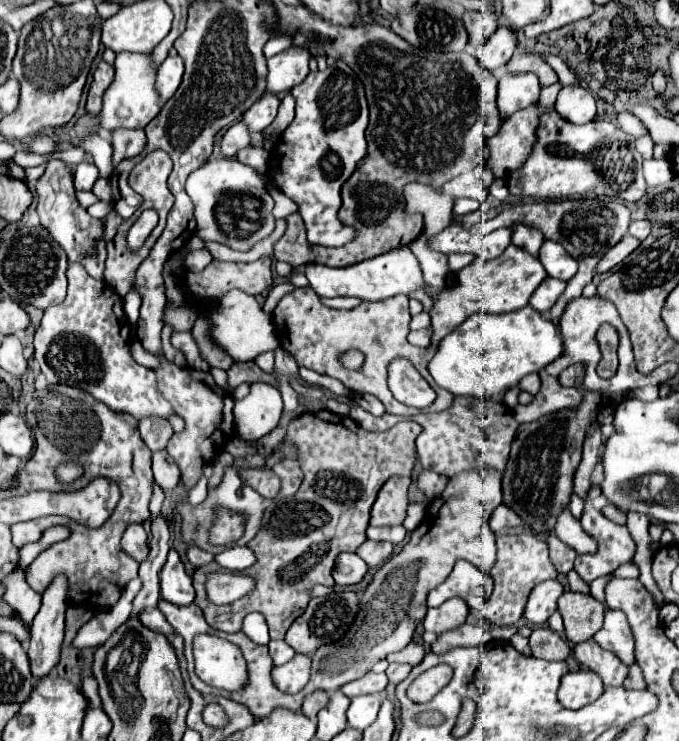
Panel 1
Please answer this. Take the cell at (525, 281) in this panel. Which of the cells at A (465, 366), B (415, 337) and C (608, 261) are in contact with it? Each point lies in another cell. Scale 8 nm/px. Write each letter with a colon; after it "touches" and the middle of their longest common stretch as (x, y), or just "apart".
A: touches (479, 312)
B: touches (431, 335)
C: apart

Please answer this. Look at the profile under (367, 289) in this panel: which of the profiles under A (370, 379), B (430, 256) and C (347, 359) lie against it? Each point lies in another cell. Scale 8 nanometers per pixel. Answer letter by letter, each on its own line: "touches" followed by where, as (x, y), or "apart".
A: touches (385, 298)
B: touches (418, 263)
C: apart

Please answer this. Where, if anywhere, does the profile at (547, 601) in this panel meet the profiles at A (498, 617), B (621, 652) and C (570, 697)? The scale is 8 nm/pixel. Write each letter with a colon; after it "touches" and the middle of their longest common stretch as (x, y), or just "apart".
A: touches (531, 591)
B: apart
C: apart

